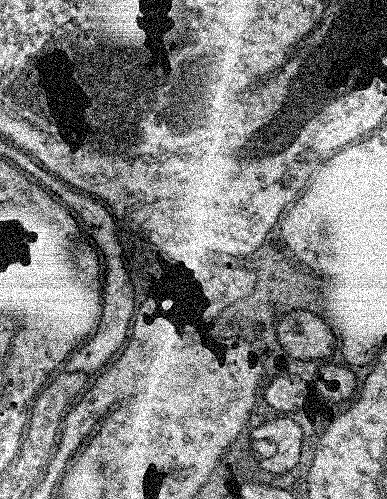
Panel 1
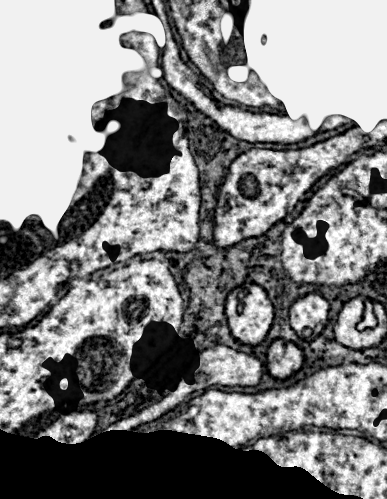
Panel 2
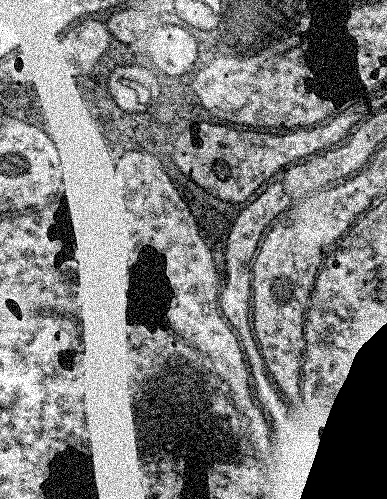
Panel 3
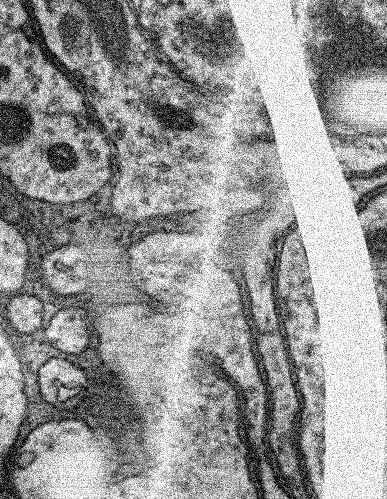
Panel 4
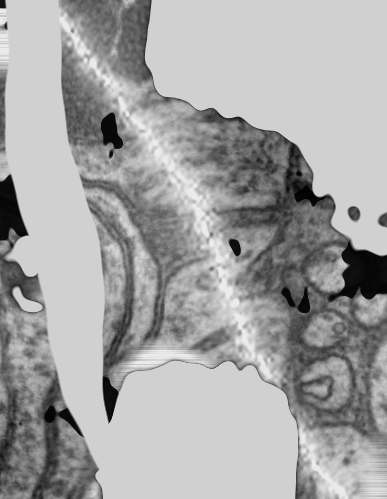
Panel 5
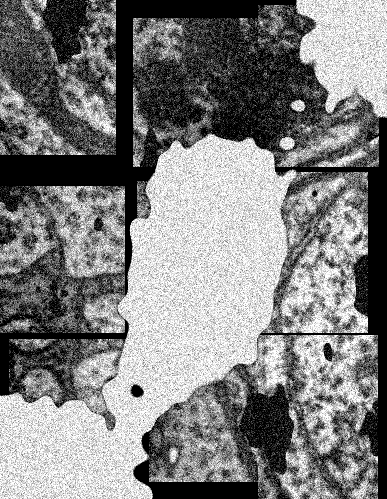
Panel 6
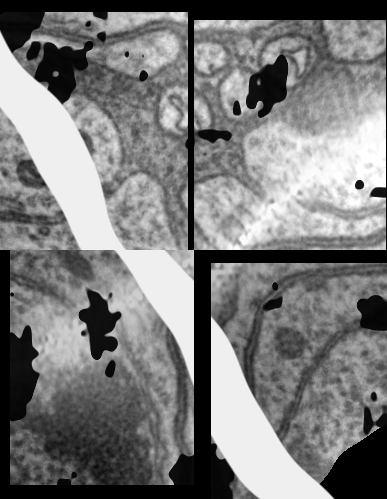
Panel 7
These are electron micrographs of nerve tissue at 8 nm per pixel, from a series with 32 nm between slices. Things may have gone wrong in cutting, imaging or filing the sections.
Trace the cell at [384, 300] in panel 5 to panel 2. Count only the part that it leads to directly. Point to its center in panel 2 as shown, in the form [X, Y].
[284, 359]

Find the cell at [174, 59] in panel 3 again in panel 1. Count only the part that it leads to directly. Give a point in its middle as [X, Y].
[288, 394]

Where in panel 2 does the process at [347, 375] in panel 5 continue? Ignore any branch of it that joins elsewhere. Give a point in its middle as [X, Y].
[345, 329]

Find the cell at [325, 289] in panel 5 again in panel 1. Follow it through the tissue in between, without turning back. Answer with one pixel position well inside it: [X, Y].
[303, 335]

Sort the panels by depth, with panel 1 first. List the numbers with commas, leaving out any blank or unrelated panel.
1, 5, 2, 6, 4, 7, 3

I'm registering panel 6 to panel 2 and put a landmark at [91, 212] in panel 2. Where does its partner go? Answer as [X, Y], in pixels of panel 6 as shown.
[77, 138]

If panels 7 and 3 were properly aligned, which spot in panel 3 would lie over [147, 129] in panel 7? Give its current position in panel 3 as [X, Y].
[112, 115]

